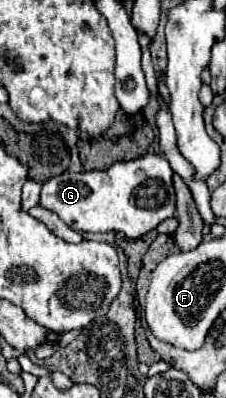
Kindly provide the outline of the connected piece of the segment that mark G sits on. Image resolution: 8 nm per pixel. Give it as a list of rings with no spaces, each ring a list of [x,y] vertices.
[[[146,153],[134,161],[114,163],[106,171],[64,171],[62,175],[42,183],[38,205],[56,213],[76,231],[120,231],[130,239],[140,239],[150,229],[156,229],[166,217],[174,217],[176,197],[172,175],[174,171],[170,169],[168,161],[156,153]]]

